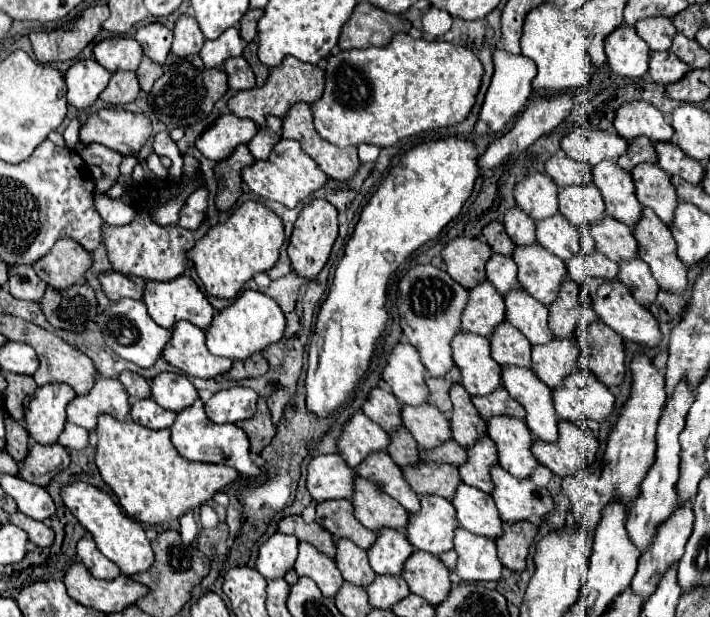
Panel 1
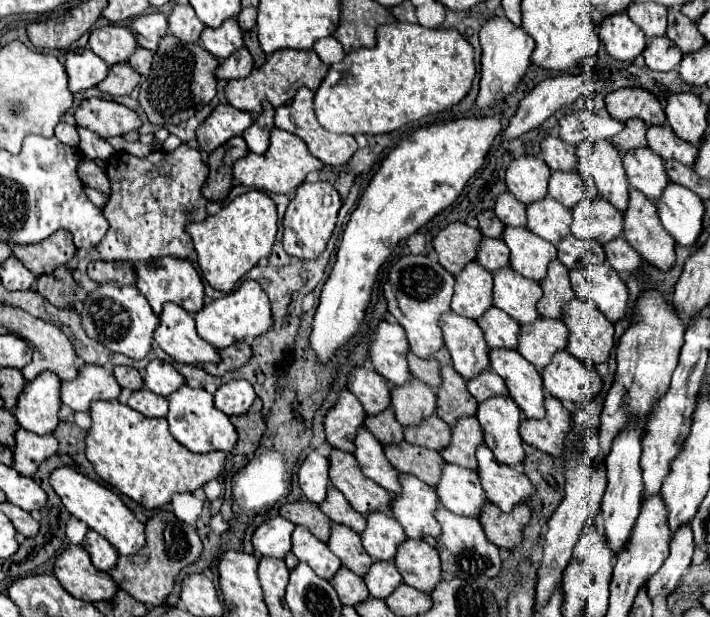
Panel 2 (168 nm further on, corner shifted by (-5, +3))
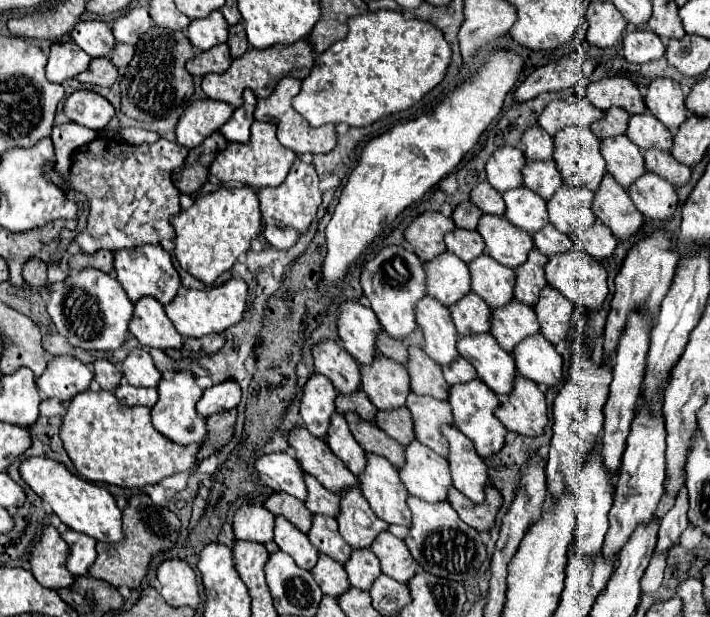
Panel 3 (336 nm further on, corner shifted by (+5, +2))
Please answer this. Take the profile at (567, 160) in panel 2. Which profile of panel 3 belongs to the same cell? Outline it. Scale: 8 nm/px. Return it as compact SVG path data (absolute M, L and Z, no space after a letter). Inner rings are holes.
M532 126L522 134L522 144L526 146L524 154L528 160L550 160L554 152L554 140L540 126Z

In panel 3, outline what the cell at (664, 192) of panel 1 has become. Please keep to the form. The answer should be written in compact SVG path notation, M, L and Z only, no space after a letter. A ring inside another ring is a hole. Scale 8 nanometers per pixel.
M620 134L618 138L602 140L600 154L606 160L608 174L612 174L622 188L628 188L630 182L634 182L638 176L642 176L642 172L646 172L642 150L634 146L624 134Z

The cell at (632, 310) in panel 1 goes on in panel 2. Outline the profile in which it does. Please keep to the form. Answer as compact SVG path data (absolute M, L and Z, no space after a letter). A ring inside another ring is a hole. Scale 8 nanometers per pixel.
M608 263L572 269L570 281L576 297L596 303L608 321L616 323L628 315L628 287Z

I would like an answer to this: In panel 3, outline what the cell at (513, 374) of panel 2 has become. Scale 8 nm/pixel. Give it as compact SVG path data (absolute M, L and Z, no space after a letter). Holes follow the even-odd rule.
M474 334L458 338L458 352L478 372L478 378L498 396L508 396L516 376L516 364L510 352L502 350L494 336Z

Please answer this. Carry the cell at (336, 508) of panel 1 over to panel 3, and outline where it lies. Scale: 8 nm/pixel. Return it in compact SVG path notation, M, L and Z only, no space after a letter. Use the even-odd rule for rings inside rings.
M304 474L304 482L306 482L306 490L308 490L308 496L304 500L306 508L312 512L312 514L324 514L324 516L338 516L338 502L340 498L326 490L314 476L310 474Z

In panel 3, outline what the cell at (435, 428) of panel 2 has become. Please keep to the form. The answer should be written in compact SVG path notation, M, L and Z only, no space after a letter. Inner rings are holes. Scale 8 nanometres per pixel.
M394 408L394 410L378 410L374 418L376 426L384 430L390 438L394 438L400 444L410 444L414 440L414 424L412 416L406 408Z

